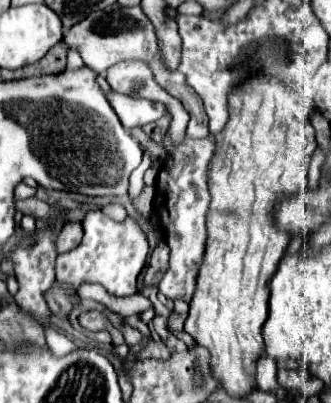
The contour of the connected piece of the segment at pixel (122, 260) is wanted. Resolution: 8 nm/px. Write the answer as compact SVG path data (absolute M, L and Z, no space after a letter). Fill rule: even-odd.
M94 210L84 218L84 238L80 246L58 256L56 280L72 290L70 300L74 308L80 306L82 298L78 296L78 290L82 284L100 284L112 296L132 296L138 290L137 278L146 264L148 252L146 234L134 220L126 218L124 222L114 222L108 214Z

